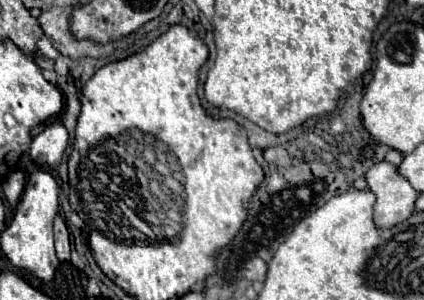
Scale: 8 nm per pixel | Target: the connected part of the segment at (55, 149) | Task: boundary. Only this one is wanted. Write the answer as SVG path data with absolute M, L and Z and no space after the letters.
M61 122L49 124L45 130L41 130L33 142L31 142L31 160L39 166L47 166L51 170L57 168L61 162L65 148L67 148L67 130Z

